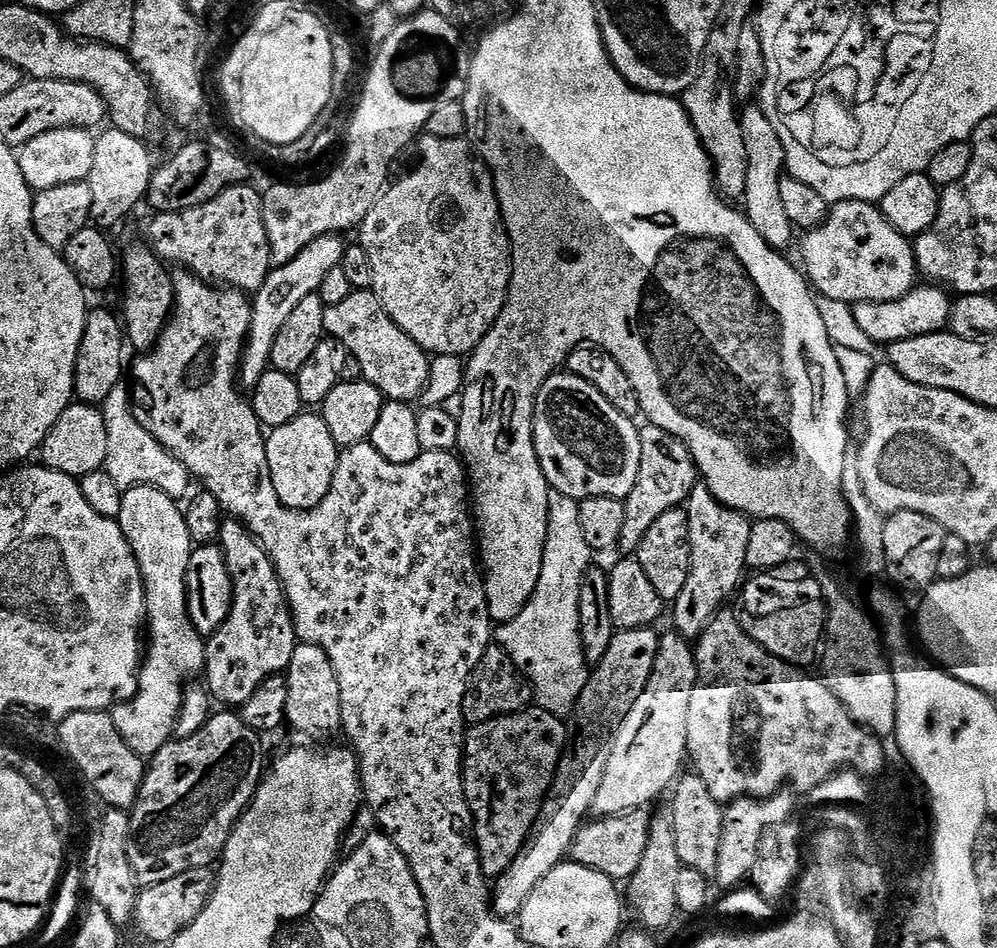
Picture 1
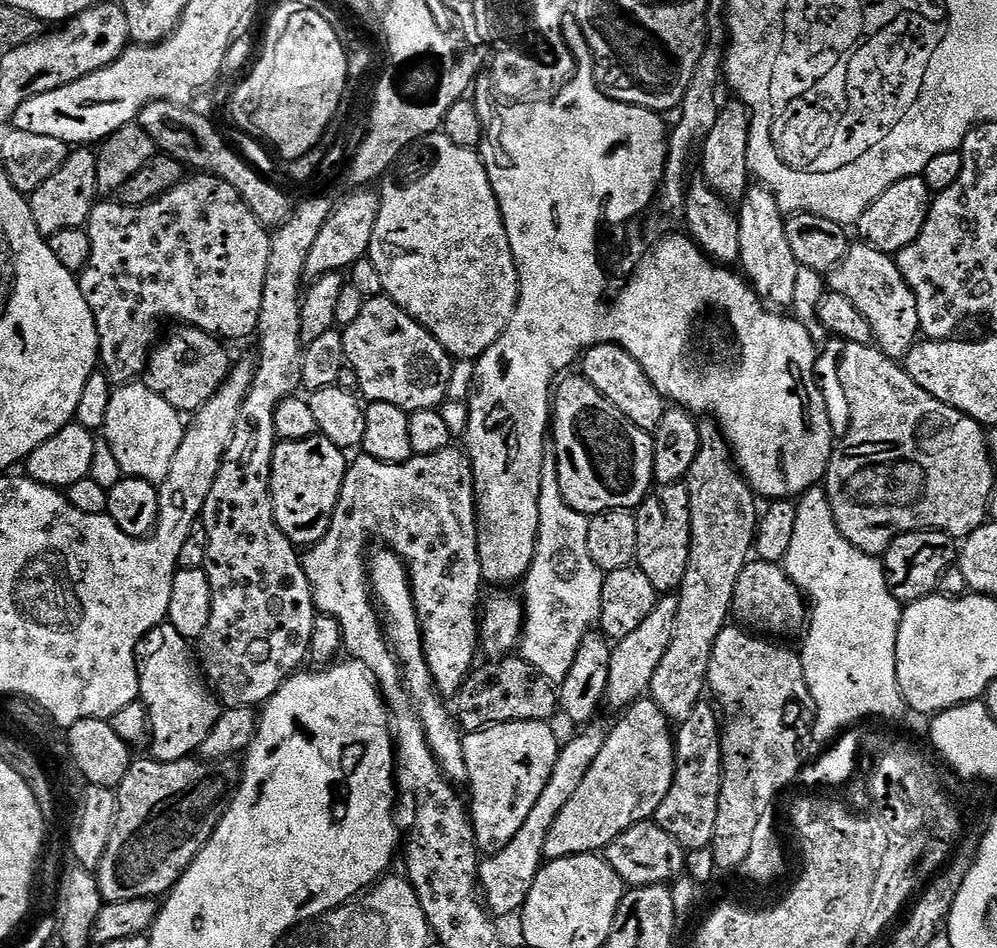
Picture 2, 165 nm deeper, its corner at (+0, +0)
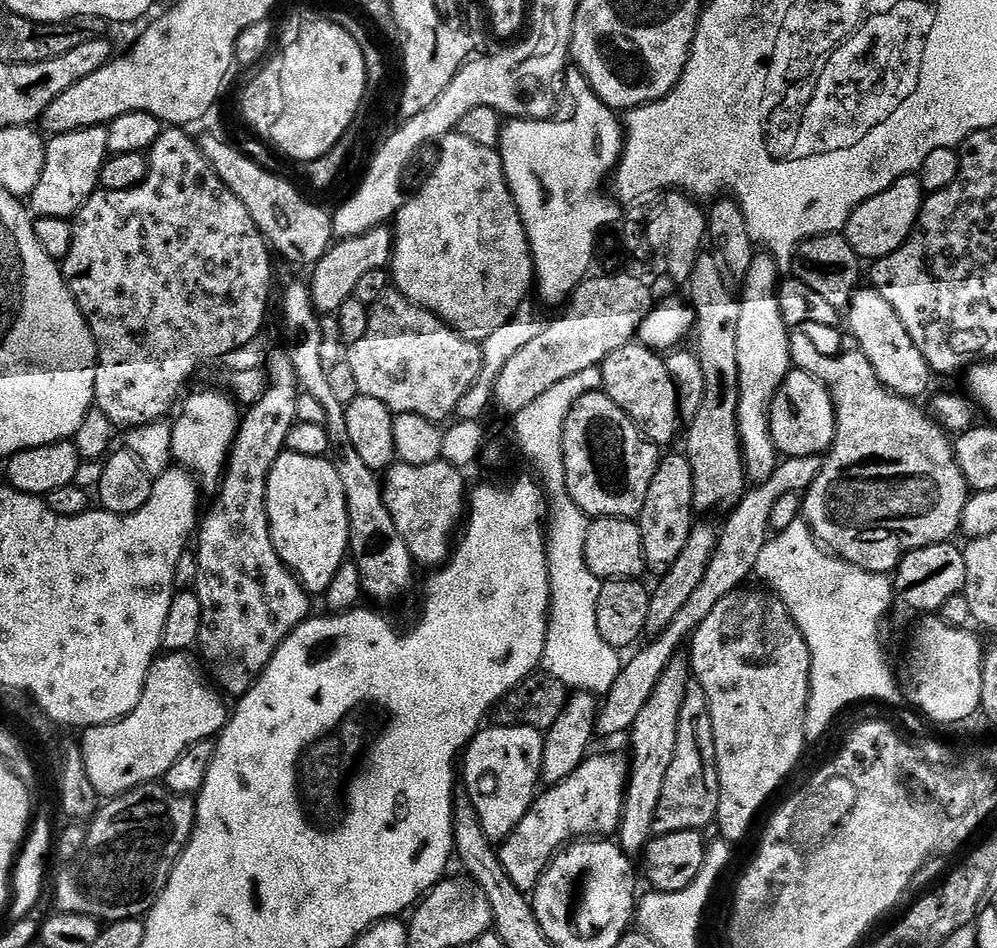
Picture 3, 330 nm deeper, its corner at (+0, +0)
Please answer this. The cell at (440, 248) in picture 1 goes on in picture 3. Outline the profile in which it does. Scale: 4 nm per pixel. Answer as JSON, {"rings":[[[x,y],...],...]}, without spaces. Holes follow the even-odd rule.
{"rings":[[[459,130],[443,136],[438,148],[440,161],[432,177],[413,200],[405,199],[394,217],[390,280],[395,291],[419,308],[432,312],[462,339],[482,342],[494,330],[506,326],[523,300],[529,299],[528,291],[534,288],[532,251],[518,206],[508,189],[499,151],[470,142]]]}

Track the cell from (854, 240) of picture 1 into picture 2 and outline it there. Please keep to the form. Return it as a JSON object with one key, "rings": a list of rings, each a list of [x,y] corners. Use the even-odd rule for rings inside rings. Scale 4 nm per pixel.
{"rings":[[[863,242],[849,247],[848,256],[838,267],[827,273],[826,284],[831,291],[842,294],[858,306],[862,318],[872,327],[875,343],[885,356],[903,361],[921,335],[918,302],[914,290],[902,278],[900,268],[889,253]]]}

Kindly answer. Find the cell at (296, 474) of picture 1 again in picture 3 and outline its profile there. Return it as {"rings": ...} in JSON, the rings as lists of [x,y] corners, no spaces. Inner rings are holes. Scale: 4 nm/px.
{"rings":[[[284,451],[274,462],[268,479],[268,521],[274,550],[282,558],[289,572],[300,581],[309,594],[322,594],[334,582],[334,574],[346,563],[348,547],[348,511],[346,510],[346,490],[338,479],[331,459],[319,456],[306,458],[306,454]]]}

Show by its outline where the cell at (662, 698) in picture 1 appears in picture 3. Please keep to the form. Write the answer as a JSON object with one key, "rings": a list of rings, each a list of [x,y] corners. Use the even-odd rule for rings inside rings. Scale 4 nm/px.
{"rings":[[[608,752],[605,756],[592,754],[587,760],[580,763],[578,770],[574,770],[574,774],[570,774],[570,778],[544,790],[548,792],[541,791],[533,800],[530,810],[522,818],[522,822],[518,822],[518,826],[514,826],[512,833],[499,845],[498,853],[502,870],[506,872],[510,882],[514,886],[518,886],[521,892],[531,893],[542,878],[545,868],[551,864],[553,856],[565,846],[579,841],[581,838],[611,837],[620,827],[629,771],[630,760],[627,755],[619,756],[616,752]]]}

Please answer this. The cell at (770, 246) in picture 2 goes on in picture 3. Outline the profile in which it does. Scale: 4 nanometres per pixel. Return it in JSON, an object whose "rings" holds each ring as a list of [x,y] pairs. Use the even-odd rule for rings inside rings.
{"rings":[[[757,254],[750,270],[742,277],[744,293],[739,293],[738,317],[738,434],[749,481],[759,482],[774,474],[778,453],[770,430],[772,403],[788,373],[793,371],[790,358],[790,329],[782,318],[780,305],[781,265],[767,254]]]}

